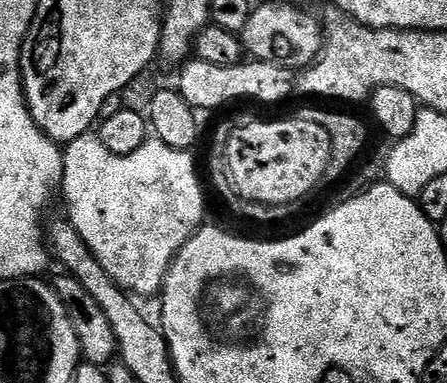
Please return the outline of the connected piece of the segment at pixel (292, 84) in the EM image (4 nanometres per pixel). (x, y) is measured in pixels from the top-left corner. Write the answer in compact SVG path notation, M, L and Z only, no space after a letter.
M190 59L181 69L182 74L178 77L176 88L195 110L208 108L218 111L221 105L226 105L229 101L263 101L266 105L274 105L277 101L284 100L290 92L293 94L296 89L296 77L291 70L267 61L250 59L232 67L216 67L213 63Z

